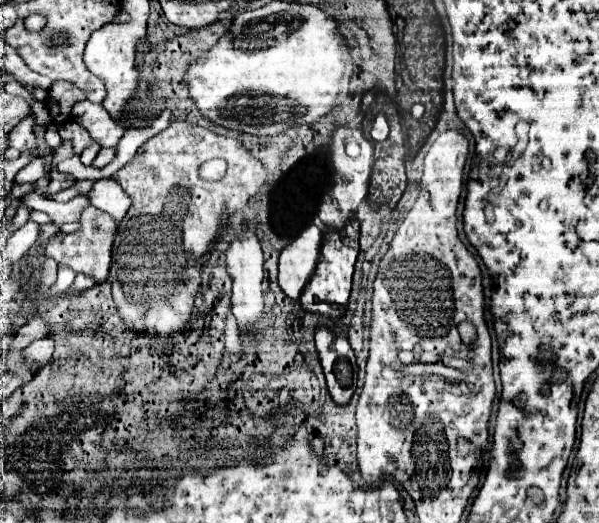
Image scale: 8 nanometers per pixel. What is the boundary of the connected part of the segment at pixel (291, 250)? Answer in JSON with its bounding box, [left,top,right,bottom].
[278,225,322,299]

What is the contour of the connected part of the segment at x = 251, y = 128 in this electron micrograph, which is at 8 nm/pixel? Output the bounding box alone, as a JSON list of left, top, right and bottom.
[184,1,352,135]

